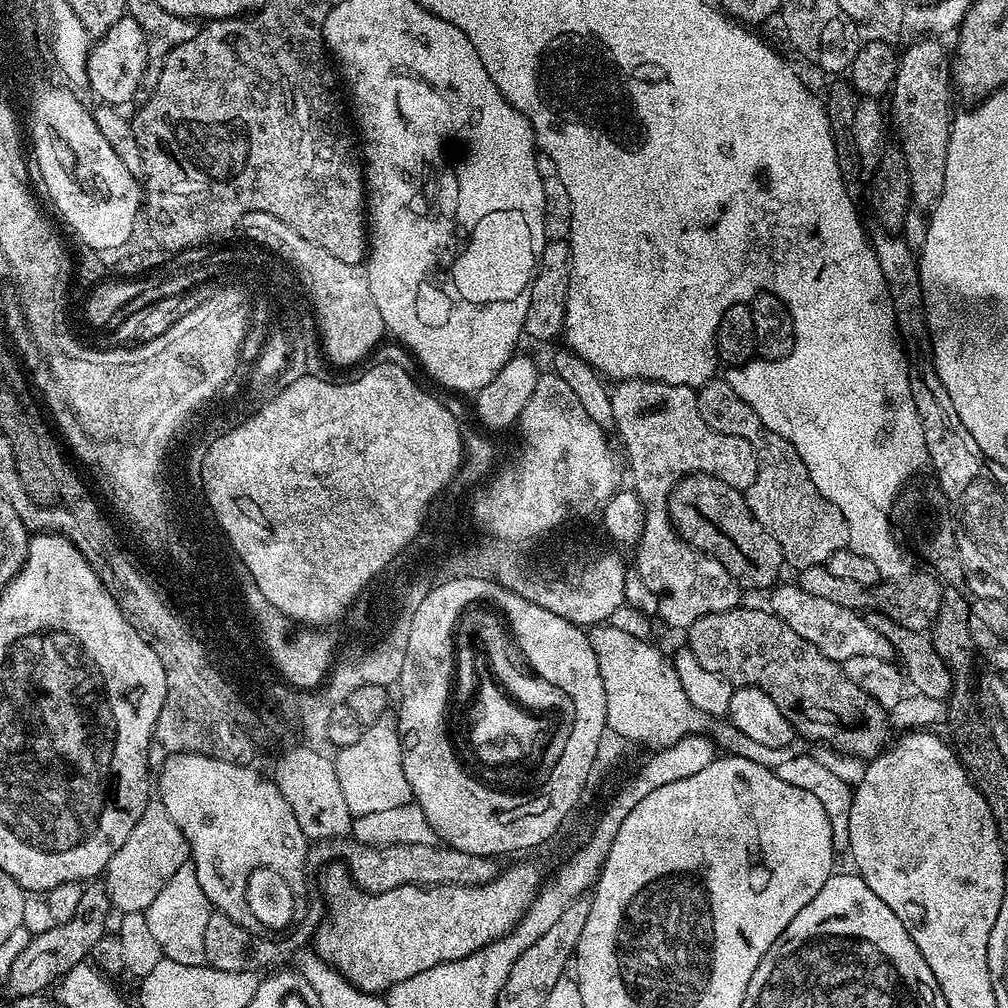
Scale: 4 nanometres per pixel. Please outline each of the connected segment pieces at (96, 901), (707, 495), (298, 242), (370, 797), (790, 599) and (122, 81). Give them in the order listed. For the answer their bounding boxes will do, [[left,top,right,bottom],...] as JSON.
[[6,882,113,998],[666,474,785,589],[239,210,386,364],[334,714,413,817],[767,583,893,662],[87,14,148,106]]

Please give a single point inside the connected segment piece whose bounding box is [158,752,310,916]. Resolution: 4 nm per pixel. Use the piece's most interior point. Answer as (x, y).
(228, 813)

